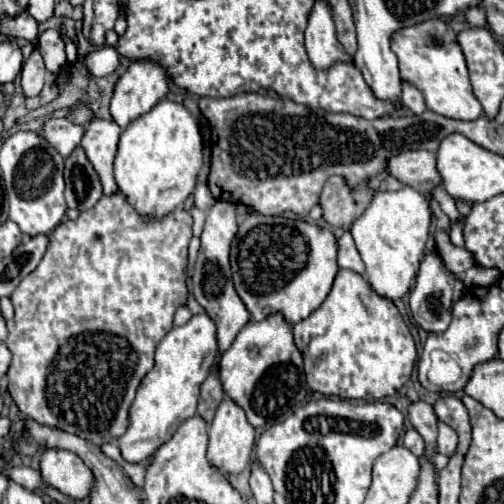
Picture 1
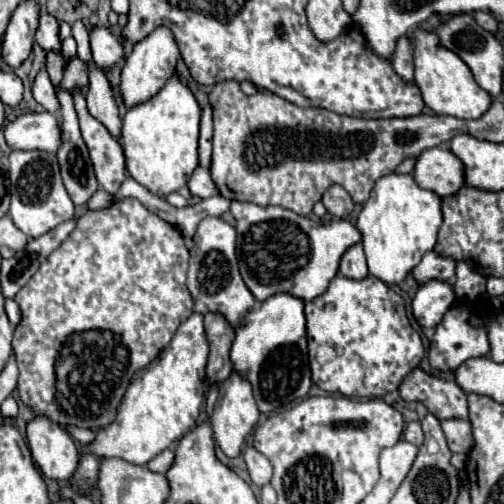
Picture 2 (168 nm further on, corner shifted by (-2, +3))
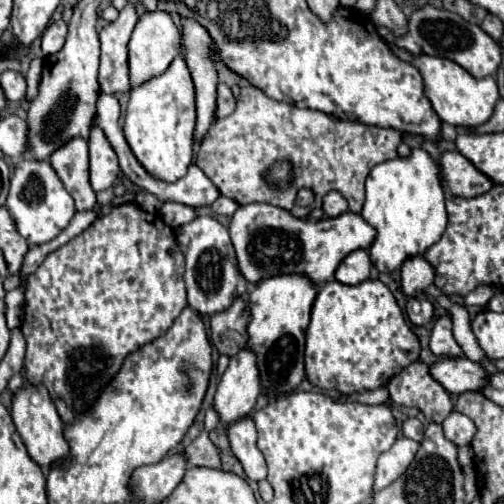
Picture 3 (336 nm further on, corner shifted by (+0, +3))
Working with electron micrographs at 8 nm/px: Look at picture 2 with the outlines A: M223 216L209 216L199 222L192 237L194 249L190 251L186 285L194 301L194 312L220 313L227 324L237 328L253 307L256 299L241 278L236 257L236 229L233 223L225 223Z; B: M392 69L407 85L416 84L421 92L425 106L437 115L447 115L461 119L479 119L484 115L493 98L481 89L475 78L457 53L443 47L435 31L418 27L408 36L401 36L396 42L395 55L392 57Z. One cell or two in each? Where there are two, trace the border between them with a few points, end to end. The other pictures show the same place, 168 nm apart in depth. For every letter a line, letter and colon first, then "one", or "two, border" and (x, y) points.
A: one
B: two, border (408, 36), (412, 49), (414, 83)

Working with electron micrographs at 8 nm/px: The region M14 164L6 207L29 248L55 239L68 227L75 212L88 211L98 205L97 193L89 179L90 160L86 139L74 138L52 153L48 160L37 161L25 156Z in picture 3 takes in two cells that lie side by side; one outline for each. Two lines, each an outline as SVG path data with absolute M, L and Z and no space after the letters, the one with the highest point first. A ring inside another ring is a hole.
M77 137L52 153L49 164L75 202L76 212L88 211L98 205L96 191L90 183L88 140Z
M25 156L17 159L14 164L6 207L29 248L35 247L55 239L68 227L75 216L75 202L48 160L37 161Z

